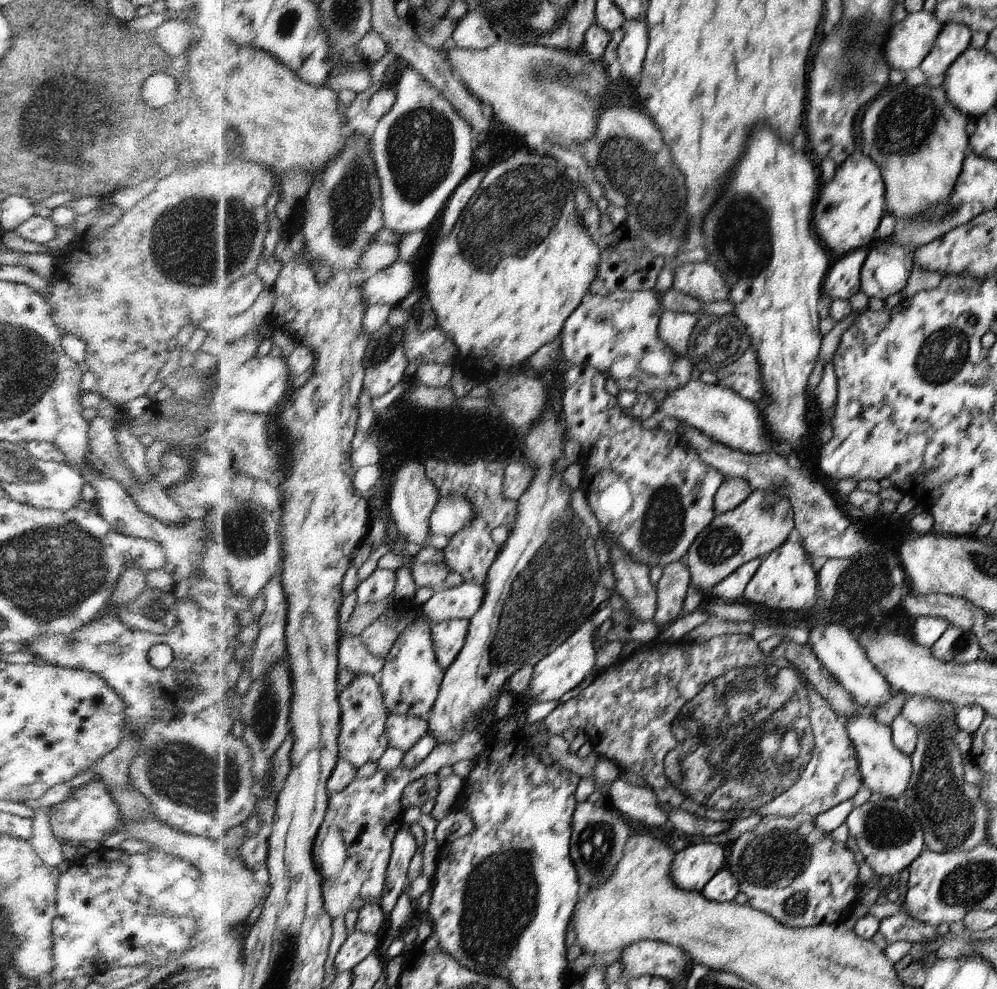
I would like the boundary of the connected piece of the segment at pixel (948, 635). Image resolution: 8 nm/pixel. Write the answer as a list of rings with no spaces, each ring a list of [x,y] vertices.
[[[950,625],[948,630],[931,646],[932,654],[944,662],[958,661],[966,664],[981,656],[977,638],[973,632]]]

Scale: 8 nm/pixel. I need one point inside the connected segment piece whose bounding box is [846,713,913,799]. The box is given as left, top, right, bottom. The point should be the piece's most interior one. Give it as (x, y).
(886, 770)

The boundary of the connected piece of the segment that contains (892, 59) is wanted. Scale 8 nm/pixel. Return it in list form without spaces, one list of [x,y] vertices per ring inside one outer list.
[[[922,10],[906,15],[902,21],[892,25],[893,36],[888,35],[887,43],[883,44],[885,60],[902,72],[918,68],[934,48],[944,26],[934,12]]]

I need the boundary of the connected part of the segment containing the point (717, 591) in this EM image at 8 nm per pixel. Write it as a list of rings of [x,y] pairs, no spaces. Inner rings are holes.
[[[766,557],[753,558],[746,564],[740,566],[727,576],[722,582],[719,582],[712,589],[713,596],[718,600],[724,600],[724,602],[734,602],[736,598],[743,596],[748,581],[754,576],[754,573],[758,570],[759,564]]]

